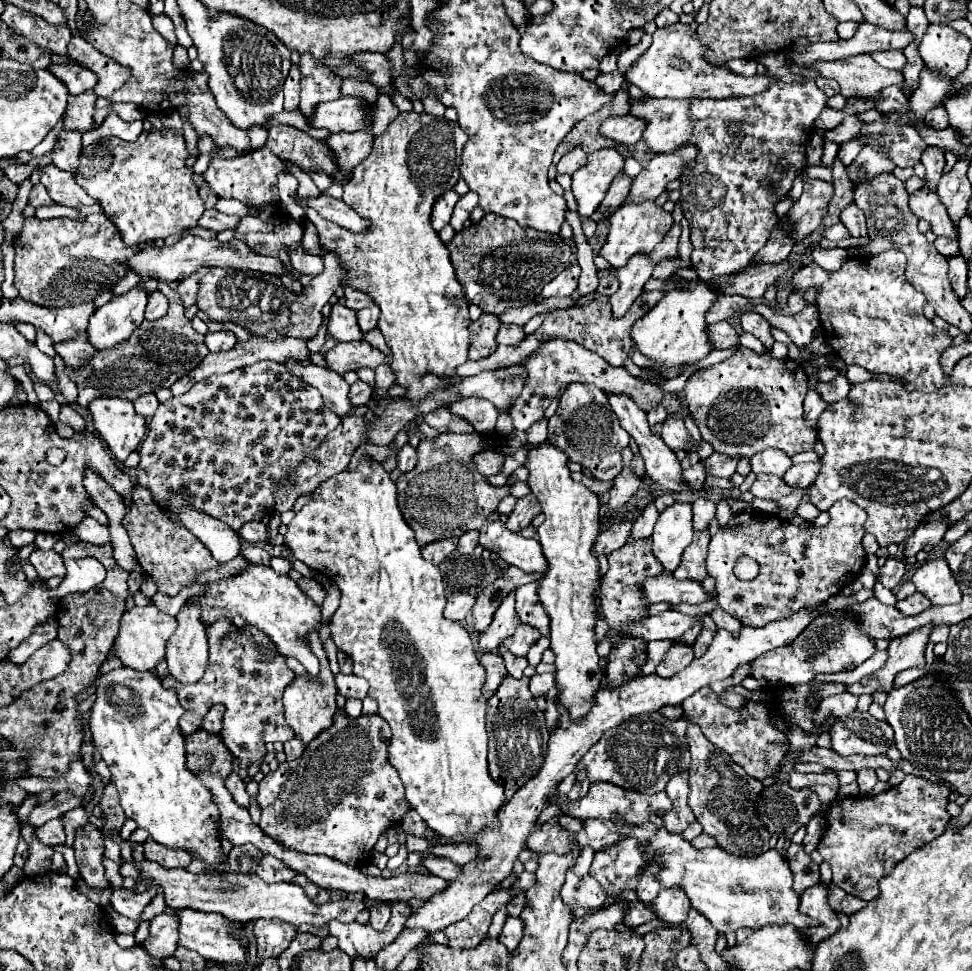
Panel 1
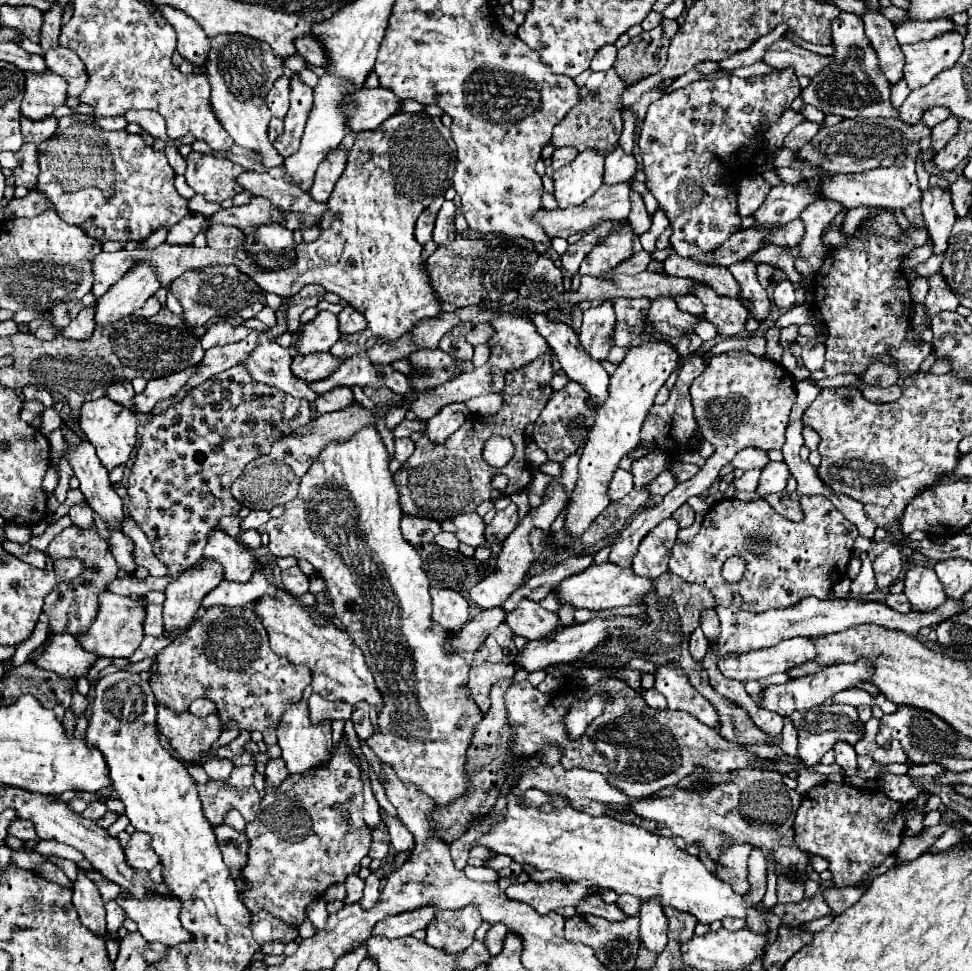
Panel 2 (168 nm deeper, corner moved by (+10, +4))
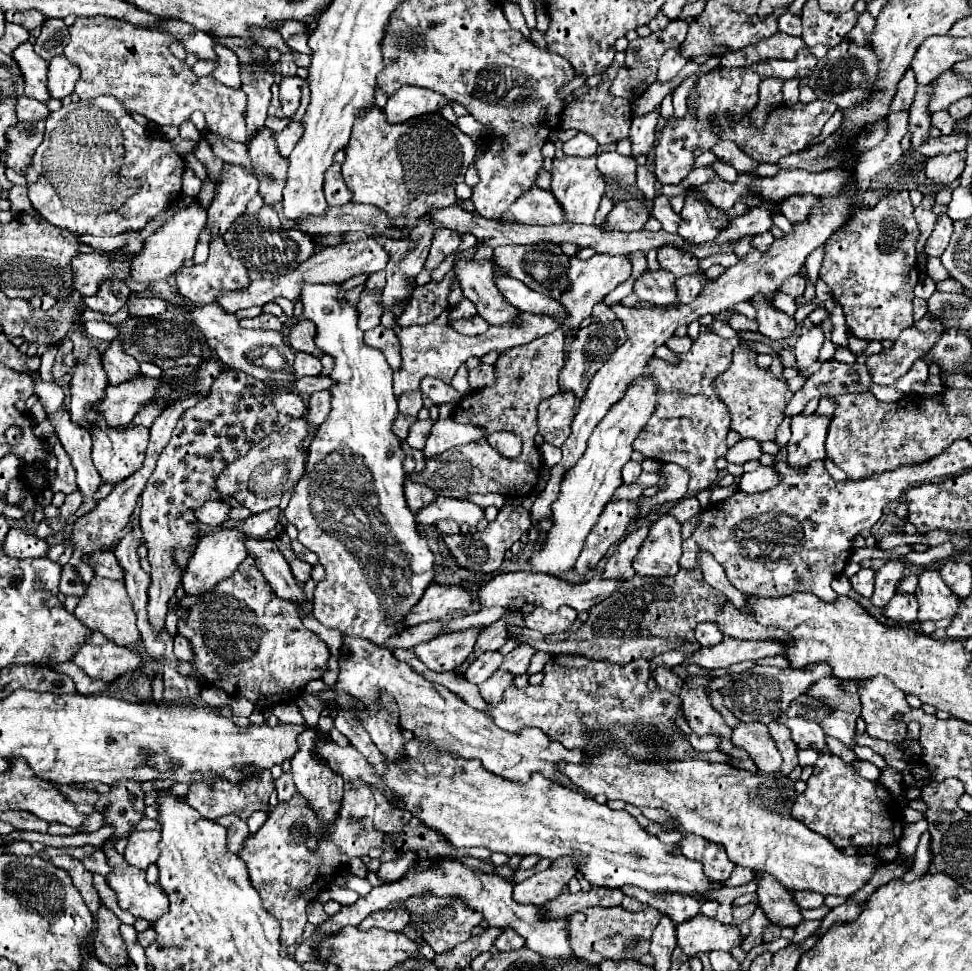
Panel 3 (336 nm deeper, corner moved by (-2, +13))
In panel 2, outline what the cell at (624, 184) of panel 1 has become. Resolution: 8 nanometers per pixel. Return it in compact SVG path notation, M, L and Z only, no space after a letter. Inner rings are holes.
M621 148L611 150L605 156L605 174L603 184L619 184L627 182L635 176L635 158L633 154L625 154Z

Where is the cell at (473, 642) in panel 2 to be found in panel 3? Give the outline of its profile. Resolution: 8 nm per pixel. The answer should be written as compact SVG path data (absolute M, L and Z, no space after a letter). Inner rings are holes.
M473 627L465 631L439 635L431 641L415 645L413 651L431 671L453 671L453 667L459 667L469 657L477 637L479 629Z

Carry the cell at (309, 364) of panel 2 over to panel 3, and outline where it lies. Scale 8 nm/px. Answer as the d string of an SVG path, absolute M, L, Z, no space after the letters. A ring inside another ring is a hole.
M295 353L295 361L293 361L293 375L295 375L295 379L317 375L321 369L323 367L321 367L321 361L317 357L307 355L307 353Z

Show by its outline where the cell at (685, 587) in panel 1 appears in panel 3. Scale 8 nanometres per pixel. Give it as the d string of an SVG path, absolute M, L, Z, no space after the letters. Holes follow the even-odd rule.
M497 573L489 583L485 583L479 593L477 593L477 601L479 607L493 607L499 605L507 611L519 611L519 607L523 605L535 605L535 607L543 607L547 611L557 611L561 605L569 605L575 611L589 611L595 603L601 603L607 595L611 595L611 591L619 589L619 585L623 583L611 583L611 581L603 581L601 575L595 575L591 581L587 583L579 583L579 585L571 585L559 577L551 577L551 575L527 575L527 573Z

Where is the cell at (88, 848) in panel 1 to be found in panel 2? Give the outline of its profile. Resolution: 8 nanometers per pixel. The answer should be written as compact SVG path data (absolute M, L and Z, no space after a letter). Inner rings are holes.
M77 868L77 880L73 884L73 904L81 922L97 936L105 934L105 908L97 886L83 868Z

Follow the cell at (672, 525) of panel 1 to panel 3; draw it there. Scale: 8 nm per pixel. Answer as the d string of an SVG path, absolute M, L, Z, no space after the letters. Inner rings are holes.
M663 515L649 529L647 539L639 547L633 559L633 569L637 575L645 577L667 577L677 575L681 557L681 523Z

